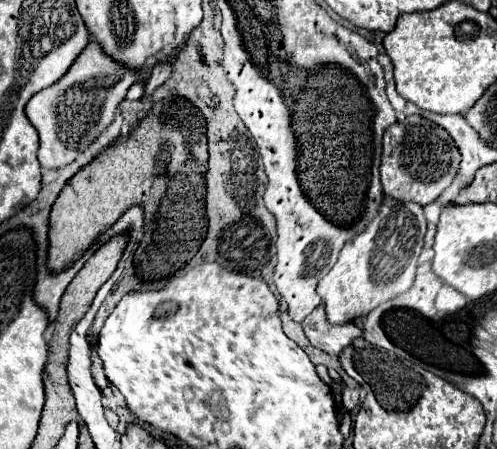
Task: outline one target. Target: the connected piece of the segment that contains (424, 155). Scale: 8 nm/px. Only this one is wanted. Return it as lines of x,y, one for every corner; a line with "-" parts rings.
420,115
406,117
406,121
394,123
384,133
380,175
384,193
392,199
414,201
418,205
428,205
436,201
456,177
458,163
460,153
450,135
442,127

